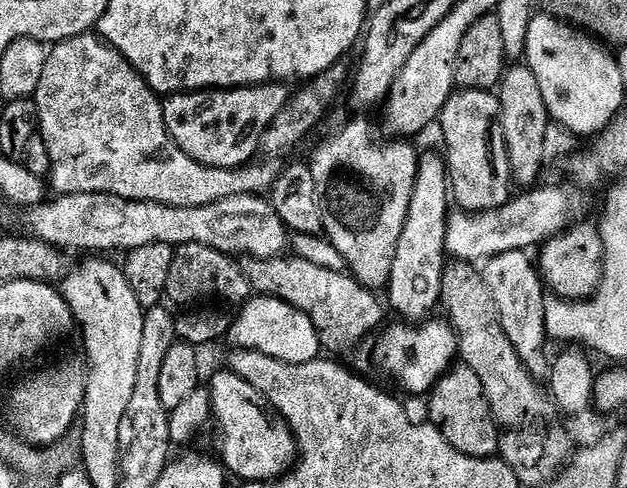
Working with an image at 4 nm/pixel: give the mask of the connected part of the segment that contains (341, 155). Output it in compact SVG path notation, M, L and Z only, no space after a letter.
M353 120L350 124L342 126L338 132L333 132L317 149L313 152L313 160L308 161L311 174L315 178L315 190L317 196L321 200L321 213L323 214L324 235L333 243L335 250L339 250L339 254L343 254L346 269L357 279L364 288L372 288L381 290L388 285L391 278L391 266L395 266L395 250L399 246L399 234L403 234L403 226L407 222L407 210L411 206L411 194L415 190L415 178L417 177L417 162L419 152L412 148L412 143L406 142L401 138L393 138L388 141L390 144L377 144L377 140L373 137L373 128L365 120Z

